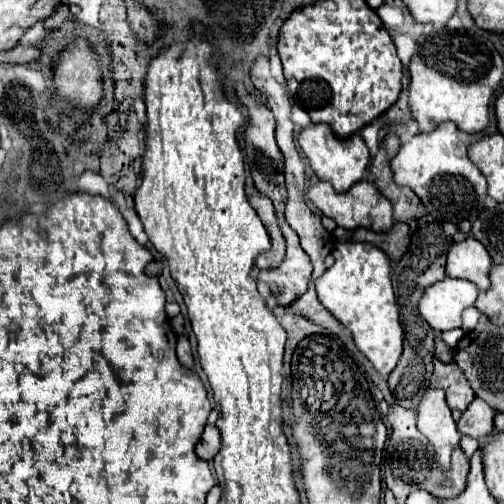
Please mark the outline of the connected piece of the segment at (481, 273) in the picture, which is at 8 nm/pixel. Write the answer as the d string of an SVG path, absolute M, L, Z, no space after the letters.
M466 238L462 242L456 242L450 248L448 260L446 260L446 274L450 278L464 278L474 282L480 290L490 288L490 268L492 268L492 258L488 250L474 238Z

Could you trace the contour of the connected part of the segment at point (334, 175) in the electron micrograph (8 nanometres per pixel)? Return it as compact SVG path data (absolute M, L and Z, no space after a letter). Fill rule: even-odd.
M312 124L300 132L298 144L300 144L302 152L306 154L310 168L316 172L316 176L324 182L330 182L336 192L346 192L356 182L360 182L370 164L370 152L360 134L352 134L350 138L340 140L334 136L334 132L328 126Z

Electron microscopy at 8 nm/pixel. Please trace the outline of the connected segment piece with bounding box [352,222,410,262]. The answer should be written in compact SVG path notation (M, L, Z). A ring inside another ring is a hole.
M396 222L392 226L390 232L386 234L376 234L370 230L354 230L352 232L352 240L360 240L360 242L370 242L374 246L378 246L380 250L384 250L388 254L390 260L398 262L410 244L410 226L406 222Z

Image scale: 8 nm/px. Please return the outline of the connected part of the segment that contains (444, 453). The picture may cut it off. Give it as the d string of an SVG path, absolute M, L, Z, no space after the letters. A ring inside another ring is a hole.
M428 388L422 404L418 406L418 430L430 440L442 470L448 472L452 452L460 444L462 434L456 428L442 390Z

